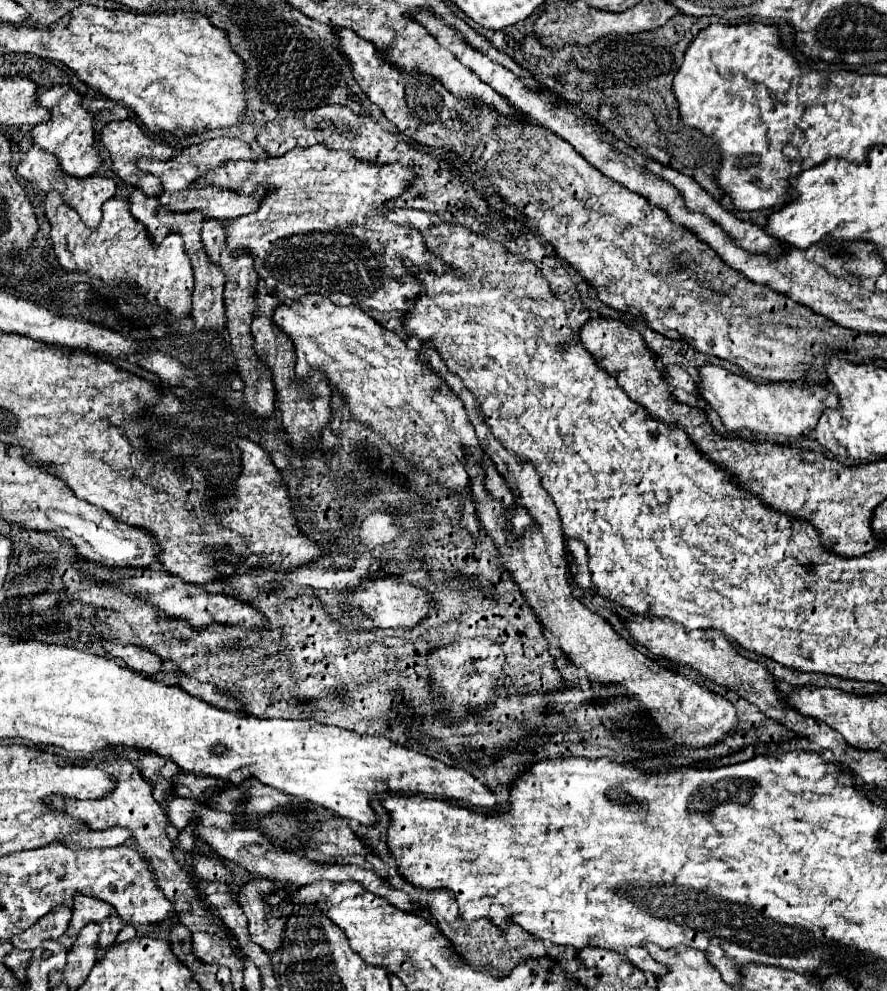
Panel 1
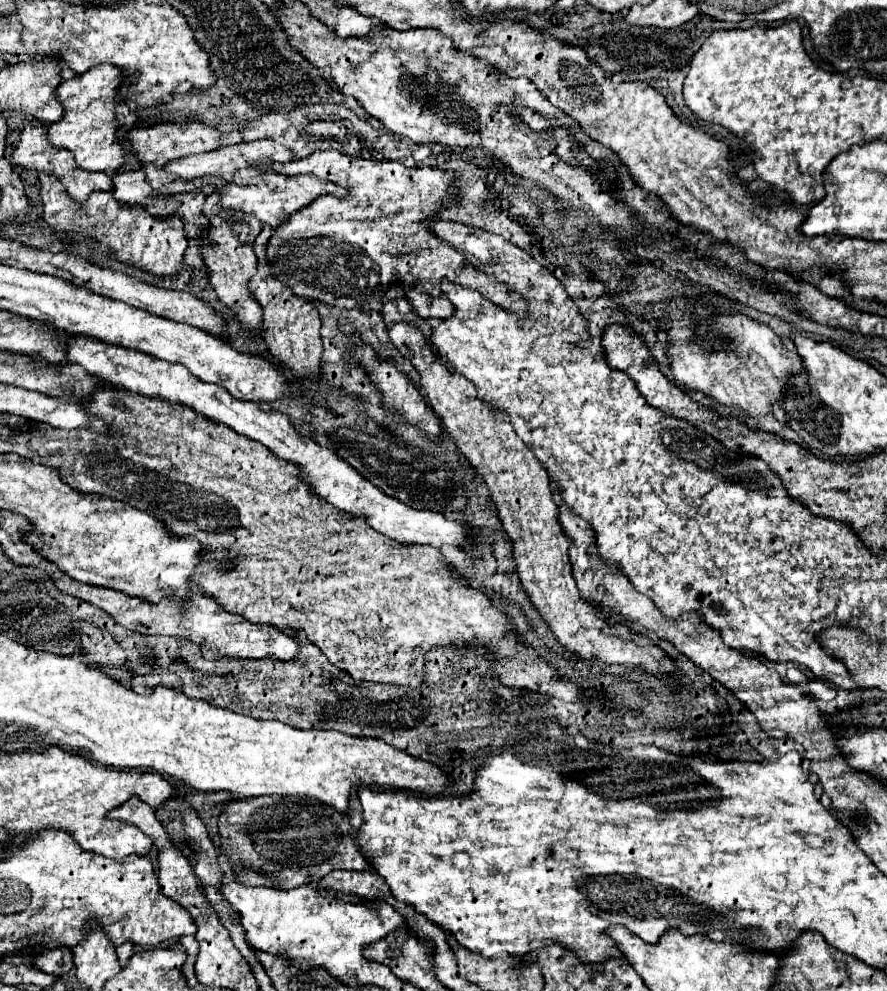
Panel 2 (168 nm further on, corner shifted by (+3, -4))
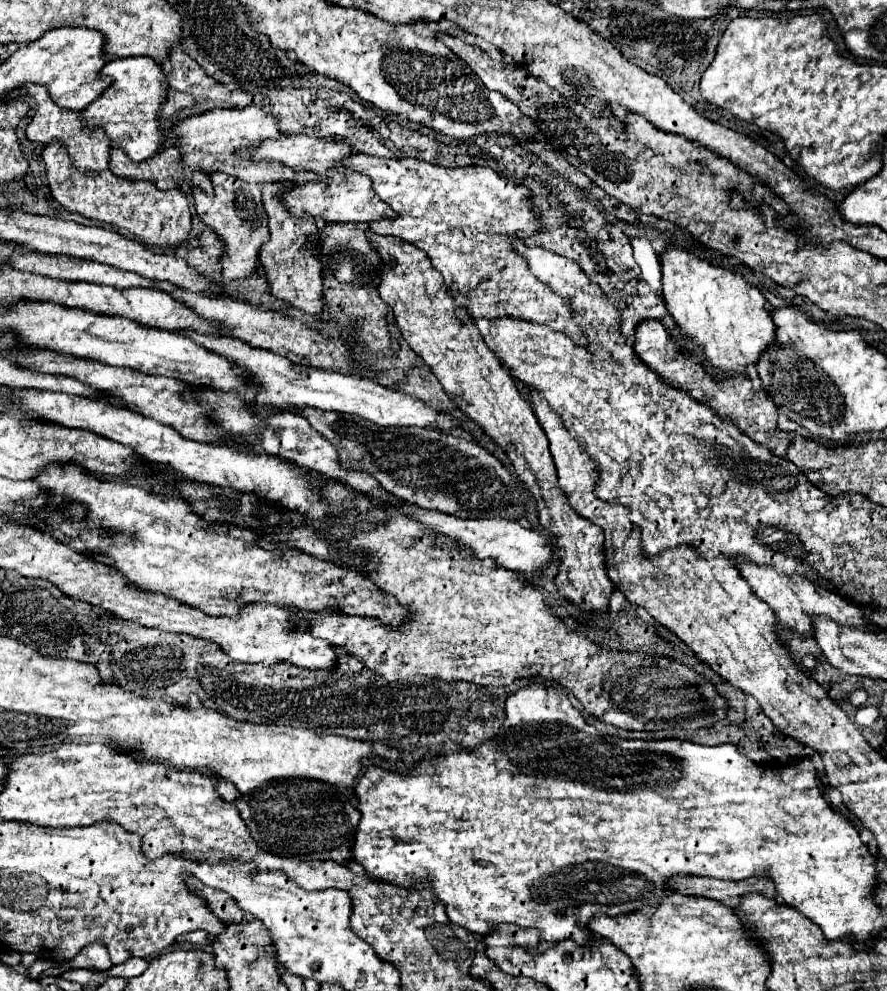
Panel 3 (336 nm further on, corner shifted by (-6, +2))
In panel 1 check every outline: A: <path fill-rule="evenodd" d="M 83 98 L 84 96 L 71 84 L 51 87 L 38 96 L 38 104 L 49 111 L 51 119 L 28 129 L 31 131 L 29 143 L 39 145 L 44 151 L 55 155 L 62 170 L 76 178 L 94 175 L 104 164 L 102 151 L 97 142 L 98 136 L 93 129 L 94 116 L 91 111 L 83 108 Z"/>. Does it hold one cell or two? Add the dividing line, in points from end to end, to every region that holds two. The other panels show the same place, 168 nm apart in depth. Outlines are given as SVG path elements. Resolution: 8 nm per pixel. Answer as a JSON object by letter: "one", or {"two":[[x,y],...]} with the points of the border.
{"A":"one"}

